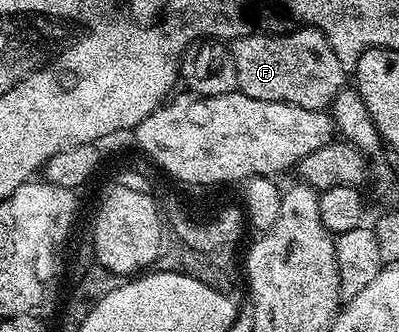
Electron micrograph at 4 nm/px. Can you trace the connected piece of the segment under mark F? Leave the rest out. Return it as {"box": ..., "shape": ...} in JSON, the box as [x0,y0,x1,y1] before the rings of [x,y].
{"box":[231,26,347,110],"shape":[[[311,26],[290,29],[288,34],[250,32],[244,38],[232,39],[231,49],[237,90],[255,100],[286,102],[308,110],[325,110],[332,107],[337,93],[346,85],[347,68],[339,56],[335,56],[335,48],[327,44],[323,32]]]}

